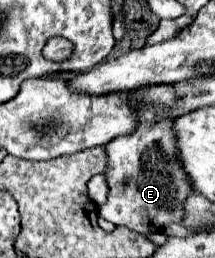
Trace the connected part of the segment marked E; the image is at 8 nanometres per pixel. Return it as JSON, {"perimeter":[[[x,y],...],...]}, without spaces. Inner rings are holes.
{"perimeter":[[[146,108],[146,112],[142,112],[142,120],[138,120],[138,132],[134,132],[134,136],[118,136],[118,140],[110,140],[110,144],[106,144],[108,168],[104,174],[108,178],[110,194],[108,202],[98,208],[100,218],[142,234],[154,234],[166,224],[182,222],[182,194],[192,194],[194,188],[190,188],[186,172],[182,172],[182,164],[178,164],[174,130],[170,128],[174,120],[174,116],[158,120],[154,108]],[[126,176],[130,176],[130,184],[122,184]]]}

